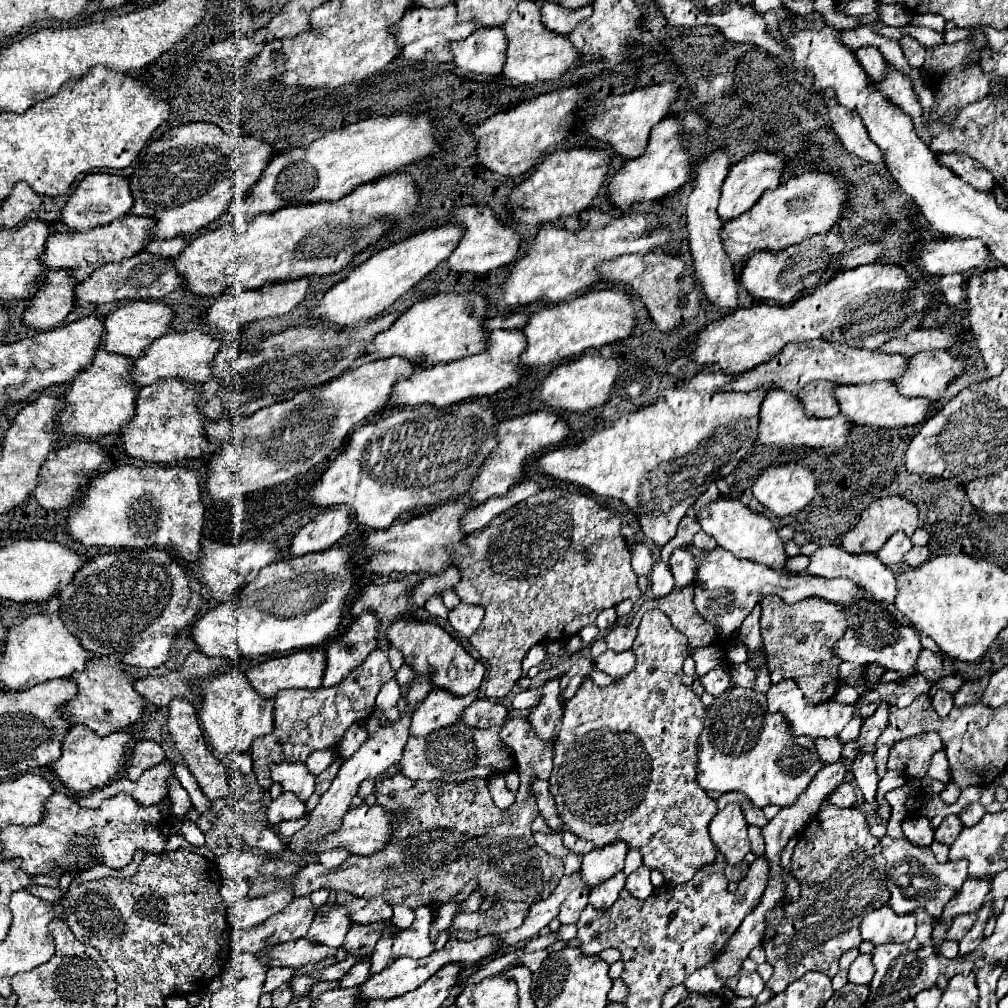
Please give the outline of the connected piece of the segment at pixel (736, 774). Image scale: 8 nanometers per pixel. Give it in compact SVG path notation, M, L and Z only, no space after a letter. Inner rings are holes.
M729 688L707 708L703 732L697 740L697 782L705 790L743 792L755 806L791 806L821 770L813 740L791 736L783 716L765 712L765 694L749 688Z

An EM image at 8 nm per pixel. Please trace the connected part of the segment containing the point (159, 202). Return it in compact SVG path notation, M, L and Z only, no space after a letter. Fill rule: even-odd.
M193 122L193 124L171 128L159 140L149 144L145 156L139 160L139 166L129 178L129 186L133 194L133 208L129 210L129 214L155 218L155 226L149 232L149 236L153 236L155 240L169 240L183 234L195 234L197 230L205 228L225 212L233 194L237 192L247 194L249 188L253 188L267 160L271 160L271 156L273 156L273 148L269 148L269 144L253 136L231 138L215 124Z

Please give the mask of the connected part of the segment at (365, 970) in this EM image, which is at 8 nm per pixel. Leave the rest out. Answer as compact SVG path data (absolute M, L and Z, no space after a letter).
M365 958L365 960L361 960L361 962L357 962L339 982L341 982L341 986L343 988L349 988L349 986L359 986L359 984L363 984L365 980L369 980L371 978L371 958Z

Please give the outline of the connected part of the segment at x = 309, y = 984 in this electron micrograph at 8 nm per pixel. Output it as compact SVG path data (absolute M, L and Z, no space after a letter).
M299 974L299 976L295 976L295 978L289 982L289 986L291 986L291 990L293 990L295 996L307 996L317 982L319 982L319 980L315 980L313 976Z

